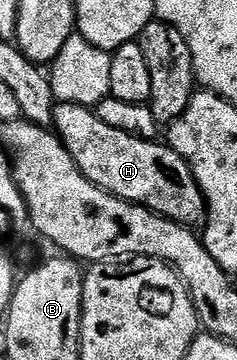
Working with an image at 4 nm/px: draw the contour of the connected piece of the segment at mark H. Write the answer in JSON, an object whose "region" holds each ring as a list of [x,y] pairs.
{"region":[[[57,103],[56,109],[52,112],[52,128],[82,170],[82,174],[90,178],[94,186],[123,200],[145,205],[153,212],[179,224],[200,226],[205,223],[208,204],[204,200],[202,190],[188,163],[174,149],[168,147],[167,143],[143,140],[134,134],[126,134],[126,130],[114,130],[114,126],[106,126],[106,122],[102,122],[102,118],[98,118],[91,107],[78,104]]]}

